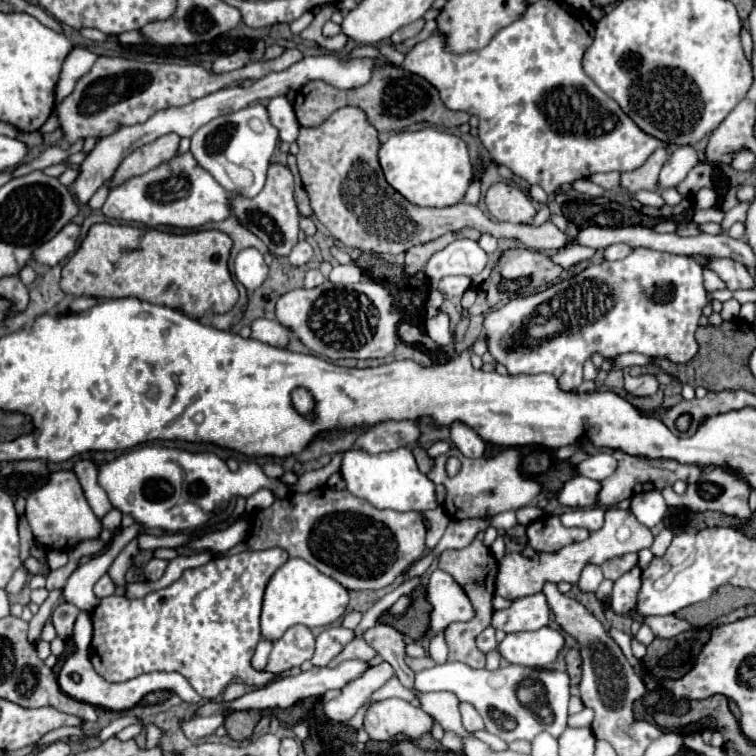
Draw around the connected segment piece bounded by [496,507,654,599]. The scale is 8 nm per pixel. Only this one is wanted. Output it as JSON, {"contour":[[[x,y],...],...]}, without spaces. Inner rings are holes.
{"contour":[[[610,507],[604,513],[602,529],[590,533],[590,537],[586,541],[572,543],[572,545],[560,549],[558,553],[536,553],[536,557],[532,557],[532,559],[526,559],[520,553],[504,555],[498,561],[496,595],[508,597],[508,599],[520,599],[520,597],[526,597],[526,595],[540,593],[546,581],[552,581],[552,583],[560,583],[560,581],[578,583],[580,573],[582,573],[582,569],[586,565],[590,565],[590,563],[602,565],[608,559],[614,559],[614,557],[620,557],[620,555],[650,547],[652,541],[654,541],[652,531],[648,527],[644,527],[642,523],[638,523],[638,519],[634,517],[634,513],[630,509]]]}

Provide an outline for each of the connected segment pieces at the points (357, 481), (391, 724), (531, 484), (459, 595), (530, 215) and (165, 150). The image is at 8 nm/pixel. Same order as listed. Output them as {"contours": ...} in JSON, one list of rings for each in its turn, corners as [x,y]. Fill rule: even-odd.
{"contours":[[[[398,447],[394,451],[384,453],[366,453],[362,449],[348,449],[342,459],[340,475],[346,481],[346,489],[376,509],[392,509],[392,511],[416,511],[426,513],[430,509],[438,509],[440,503],[434,495],[434,483],[420,473],[416,459],[408,447]]],[[[396,697],[372,701],[364,715],[364,729],[374,741],[388,741],[398,733],[418,739],[428,733],[430,727],[432,717],[428,713]]],[[[452,447],[446,455],[436,457],[436,465],[428,473],[428,477],[434,483],[446,485],[446,515],[450,519],[478,519],[492,517],[502,511],[516,511],[530,505],[542,491],[542,485],[538,481],[520,475],[520,451],[512,447],[500,451],[496,457],[490,459],[468,459],[456,447]],[[448,457],[458,457],[462,461],[462,469],[456,477],[446,475]]],[[[436,569],[430,575],[428,601],[434,607],[434,611],[430,613],[428,637],[434,637],[438,631],[442,631],[454,621],[470,621],[474,617],[474,607],[470,599],[452,579],[452,575],[442,569]]],[[[496,183],[486,191],[486,207],[496,221],[508,223],[532,223],[536,215],[530,197],[508,183]]],[[[164,135],[152,143],[134,149],[116,169],[110,187],[116,187],[134,175],[144,175],[146,171],[158,167],[160,163],[166,163],[178,153],[178,143],[180,143],[178,135]]]]}

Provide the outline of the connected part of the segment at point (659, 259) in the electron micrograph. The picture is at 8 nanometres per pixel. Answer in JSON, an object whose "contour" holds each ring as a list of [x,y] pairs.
{"contour":[[[634,249],[626,259],[590,265],[582,273],[546,291],[512,299],[502,309],[486,313],[484,335],[496,363],[504,365],[512,375],[550,373],[556,377],[562,391],[570,391],[582,383],[582,367],[594,353],[604,359],[622,353],[644,353],[650,357],[666,357],[676,363],[690,361],[698,353],[694,331],[698,329],[698,319],[706,303],[703,267],[695,258]]]}

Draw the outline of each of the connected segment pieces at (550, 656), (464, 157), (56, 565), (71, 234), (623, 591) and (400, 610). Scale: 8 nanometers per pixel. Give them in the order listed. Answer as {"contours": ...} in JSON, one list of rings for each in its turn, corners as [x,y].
{"contours":[[[[542,627],[538,631],[510,633],[498,645],[506,661],[514,665],[534,667],[534,669],[548,667],[550,663],[554,663],[562,647],[564,647],[562,633],[550,627]]],[[[432,127],[420,131],[394,133],[380,147],[380,165],[388,183],[410,203],[420,207],[448,207],[464,199],[472,181],[472,163],[466,143],[452,133]]],[[[50,551],[48,553],[48,563],[50,563],[50,569],[60,569],[68,563],[68,555],[66,551]]],[[[68,223],[60,233],[56,233],[50,241],[40,245],[34,253],[32,259],[40,265],[54,267],[58,265],[64,257],[68,257],[76,249],[76,241],[80,235],[80,227],[76,223]]],[[[636,565],[632,571],[628,571],[626,575],[622,575],[622,577],[614,583],[610,609],[612,609],[616,615],[626,617],[626,615],[632,611],[632,607],[636,605],[638,591],[640,591],[640,567]]],[[[402,595],[390,609],[388,609],[388,615],[394,615],[394,617],[402,617],[410,607],[410,595]]]]}

